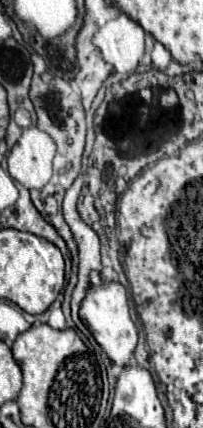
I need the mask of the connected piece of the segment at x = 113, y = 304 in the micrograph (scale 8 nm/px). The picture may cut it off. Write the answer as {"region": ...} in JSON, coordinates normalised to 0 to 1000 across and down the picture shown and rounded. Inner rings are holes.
{"region":[[[498,657],[488,666],[438,666],[389,727],[399,750],[429,759],[468,797],[517,815],[537,839],[586,857],[635,848],[635,834],[675,806],[675,764],[645,745],[635,713],[626,713],[626,675],[576,657]]]}

